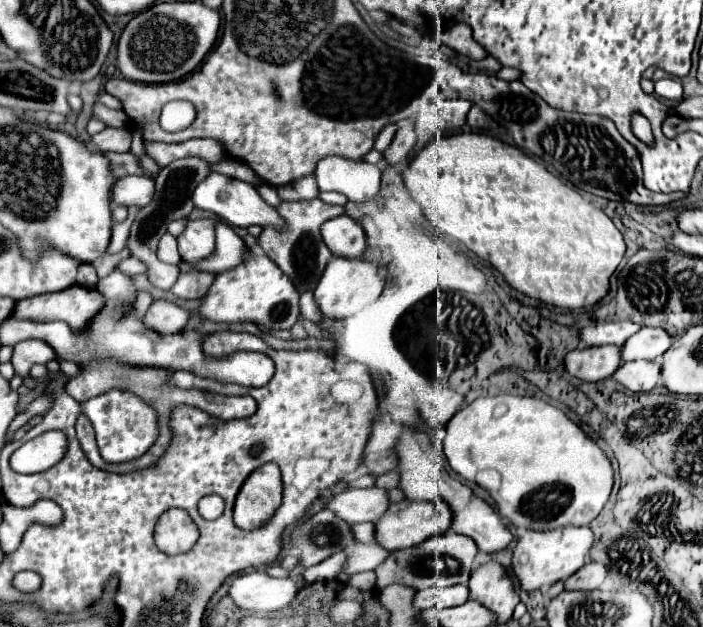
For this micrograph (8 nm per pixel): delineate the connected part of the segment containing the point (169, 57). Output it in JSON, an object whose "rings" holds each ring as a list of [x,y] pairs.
{"rings":[[[201,1],[157,3],[127,23],[127,27],[117,43],[117,67],[121,69],[123,77],[127,77],[131,81],[141,81],[141,83],[169,83],[169,81],[183,79],[205,59],[205,55],[213,47],[217,33],[219,33],[219,23],[221,23],[219,11],[205,7]]]}

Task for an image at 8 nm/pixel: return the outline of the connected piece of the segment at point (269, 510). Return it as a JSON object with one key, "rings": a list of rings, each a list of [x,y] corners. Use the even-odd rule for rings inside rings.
{"rings":[[[275,463],[259,467],[243,483],[237,495],[233,509],[235,525],[243,531],[263,527],[279,509],[281,499],[283,499],[283,483],[279,467]]]}

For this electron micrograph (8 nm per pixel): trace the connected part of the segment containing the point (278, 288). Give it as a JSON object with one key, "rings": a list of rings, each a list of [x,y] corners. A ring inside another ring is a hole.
{"rings":[[[249,251],[243,265],[217,273],[199,311],[209,321],[251,321],[265,325],[267,329],[291,329],[299,319],[299,293],[289,277],[267,255]]]}

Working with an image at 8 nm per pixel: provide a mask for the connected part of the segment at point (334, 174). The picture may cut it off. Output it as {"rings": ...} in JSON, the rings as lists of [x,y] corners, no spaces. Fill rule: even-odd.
{"rings":[[[327,157],[317,163],[317,185],[321,191],[343,193],[349,201],[367,201],[377,195],[381,171],[367,161]]]}

